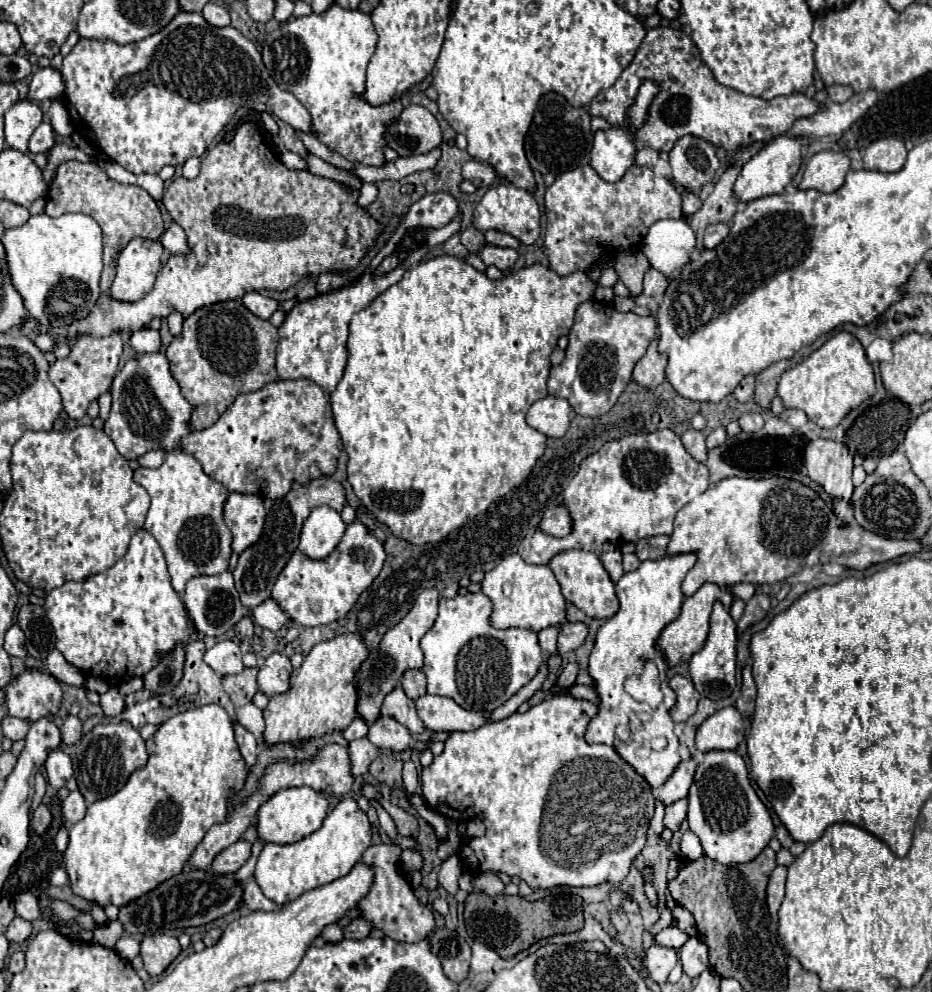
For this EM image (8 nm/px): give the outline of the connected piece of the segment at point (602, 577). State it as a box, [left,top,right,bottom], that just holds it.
[548,550,618,618]

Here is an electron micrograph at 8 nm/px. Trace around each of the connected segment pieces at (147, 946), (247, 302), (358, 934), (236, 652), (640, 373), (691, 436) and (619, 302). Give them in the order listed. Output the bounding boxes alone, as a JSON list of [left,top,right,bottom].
[[140,934,180,976],[242,292,296,320],[344,918,372,940],[204,640,244,676],[632,340,664,390],[682,428,708,462],[612,296,636,312]]

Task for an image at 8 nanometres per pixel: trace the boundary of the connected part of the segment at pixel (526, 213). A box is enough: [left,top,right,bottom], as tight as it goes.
[474,184,542,246]

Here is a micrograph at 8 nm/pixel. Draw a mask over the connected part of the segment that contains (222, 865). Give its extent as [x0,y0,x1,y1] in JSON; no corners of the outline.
[212,840,250,874]

